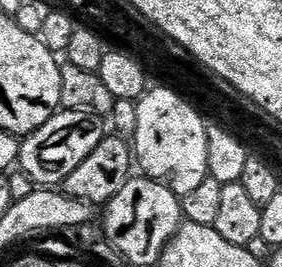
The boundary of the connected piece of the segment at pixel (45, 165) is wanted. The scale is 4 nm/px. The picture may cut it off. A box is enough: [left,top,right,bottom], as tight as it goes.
[19,110,106,190]

